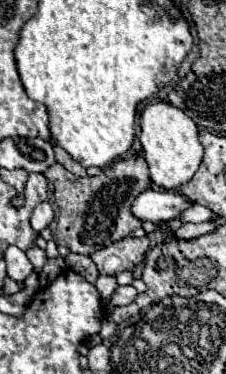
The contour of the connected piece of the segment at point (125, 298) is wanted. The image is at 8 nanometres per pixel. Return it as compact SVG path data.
M119 286L119 288L113 292L111 302L113 302L115 306L127 306L127 304L131 304L131 302L135 300L135 296L137 296L137 290L135 290L133 286Z

